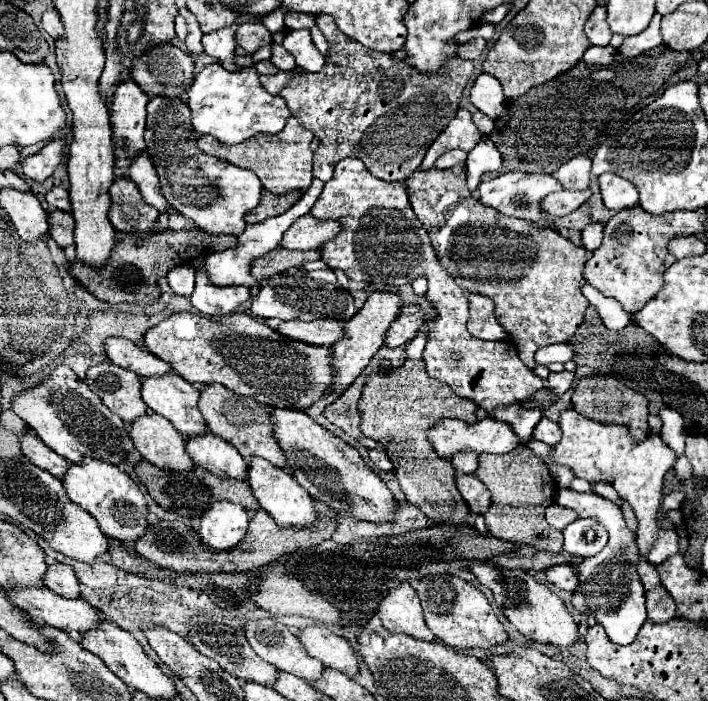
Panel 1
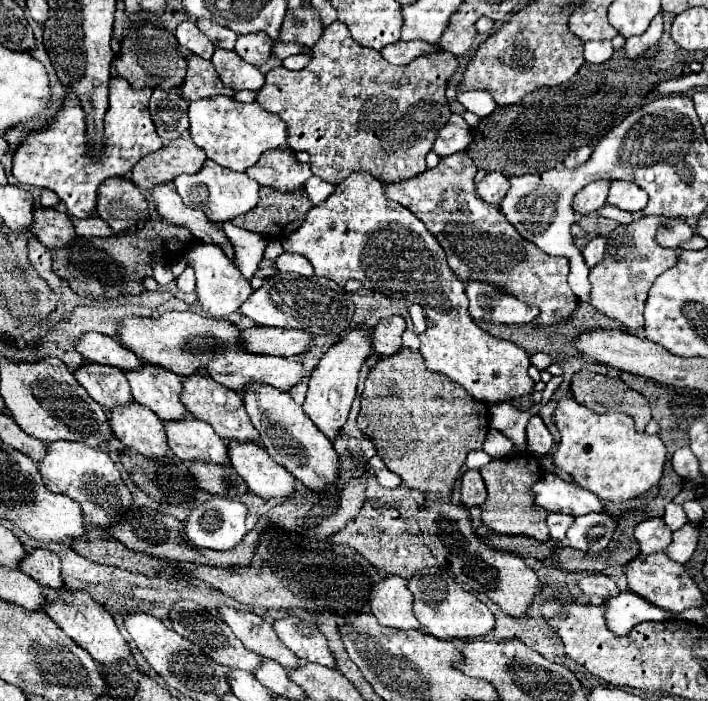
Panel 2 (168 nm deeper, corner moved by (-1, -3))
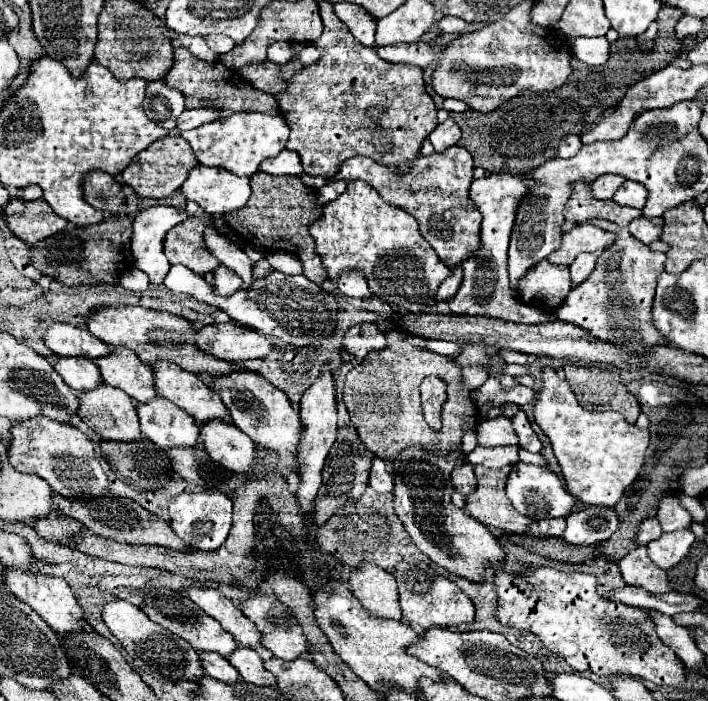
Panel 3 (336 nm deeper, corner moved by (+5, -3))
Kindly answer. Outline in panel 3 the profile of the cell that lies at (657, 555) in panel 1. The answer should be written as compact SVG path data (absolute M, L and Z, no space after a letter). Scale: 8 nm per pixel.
M648 518L648 520L644 520L644 522L640 524L640 530L638 530L638 534L636 534L636 544L638 544L638 546L646 546L646 544L650 544L652 540L660 538L660 534L662 534L662 528L660 528L658 520L656 520L656 518Z

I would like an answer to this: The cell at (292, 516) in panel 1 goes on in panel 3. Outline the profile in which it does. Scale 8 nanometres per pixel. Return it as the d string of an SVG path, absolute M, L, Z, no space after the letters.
M212 420L202 426L200 440L210 458L236 474L254 474L258 466L256 444L232 422Z

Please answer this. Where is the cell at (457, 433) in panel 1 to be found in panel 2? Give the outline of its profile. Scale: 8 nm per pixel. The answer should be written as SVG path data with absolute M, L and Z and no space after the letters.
M490 430L488 432L488 438L484 440L484 446L482 446L482 450L488 454L488 456L492 456L492 458L504 458L510 450L512 450L512 440L510 438L506 438L504 434L500 434L500 432L496 432L496 430Z

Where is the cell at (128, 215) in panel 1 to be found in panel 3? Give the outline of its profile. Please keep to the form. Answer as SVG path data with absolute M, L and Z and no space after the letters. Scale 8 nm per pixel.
M100 170L90 172L90 176L84 178L82 188L86 202L104 214L116 214L118 208L126 202L122 184L118 184L114 176Z

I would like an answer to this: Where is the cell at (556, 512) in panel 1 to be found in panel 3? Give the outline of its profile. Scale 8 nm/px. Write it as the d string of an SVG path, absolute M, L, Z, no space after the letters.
M564 518L538 520L538 526L540 526L540 534L542 536L562 536L562 532L566 528L566 520Z

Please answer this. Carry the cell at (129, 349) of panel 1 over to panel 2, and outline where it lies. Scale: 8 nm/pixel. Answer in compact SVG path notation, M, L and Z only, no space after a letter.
M88 332L80 338L80 342L74 344L74 348L90 362L96 364L108 364L120 370L138 370L140 368L140 358L124 348L120 342L116 342L114 338L106 336L106 334L98 334L98 332Z

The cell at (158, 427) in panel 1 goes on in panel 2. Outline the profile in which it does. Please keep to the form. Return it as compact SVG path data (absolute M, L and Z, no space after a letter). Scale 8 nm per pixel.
M130 402L116 410L108 410L108 422L112 434L124 442L128 448L134 448L146 458L160 458L168 454L164 422L146 406Z

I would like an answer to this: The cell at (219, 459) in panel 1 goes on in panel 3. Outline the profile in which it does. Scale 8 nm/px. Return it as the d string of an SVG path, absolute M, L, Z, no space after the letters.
M158 396L154 402L136 402L142 432L162 450L170 448L194 448L198 446L200 426L182 408L170 400Z

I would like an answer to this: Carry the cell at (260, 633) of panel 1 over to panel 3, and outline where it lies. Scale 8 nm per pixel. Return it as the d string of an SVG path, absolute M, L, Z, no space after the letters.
M192 586L192 588L188 588L188 598L196 606L200 606L208 616L218 620L220 626L226 632L230 632L240 646L248 646L254 650L264 648L262 634L258 632L254 622L250 622L244 614L240 614L240 610L232 604L232 600L226 598L222 592L214 590L214 588Z

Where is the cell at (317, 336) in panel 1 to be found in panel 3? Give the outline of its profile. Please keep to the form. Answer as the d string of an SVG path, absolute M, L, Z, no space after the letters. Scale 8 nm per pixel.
M210 324L198 330L196 344L216 358L242 362L250 358L266 358L274 346L264 334L238 324Z

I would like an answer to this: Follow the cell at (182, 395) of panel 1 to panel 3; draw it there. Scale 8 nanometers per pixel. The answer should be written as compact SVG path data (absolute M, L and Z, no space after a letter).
M116 348L112 354L94 362L102 370L104 382L124 390L130 398L138 402L152 402L158 396L154 386L154 370L132 350Z

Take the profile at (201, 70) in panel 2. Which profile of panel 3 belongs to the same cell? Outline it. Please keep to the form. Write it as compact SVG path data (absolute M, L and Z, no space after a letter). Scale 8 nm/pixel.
M186 48L174 50L174 66L166 76L166 86L182 92L186 100L186 108L220 108L224 114L230 116L232 112L266 112L266 114L278 114L278 102L272 94L262 94L262 90L256 90L250 86L238 70L230 70L220 62L202 62L194 58Z

